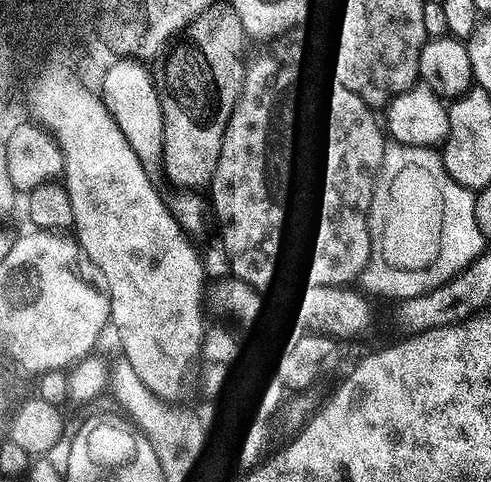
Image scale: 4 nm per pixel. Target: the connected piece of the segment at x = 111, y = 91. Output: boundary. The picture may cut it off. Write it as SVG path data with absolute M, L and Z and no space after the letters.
M116 57L106 73L102 98L106 109L114 117L122 137L130 141L130 149L138 153L142 167L150 181L160 185L164 178L164 126L162 125L162 105L160 104L160 87L152 80L148 72L149 65L136 57Z

